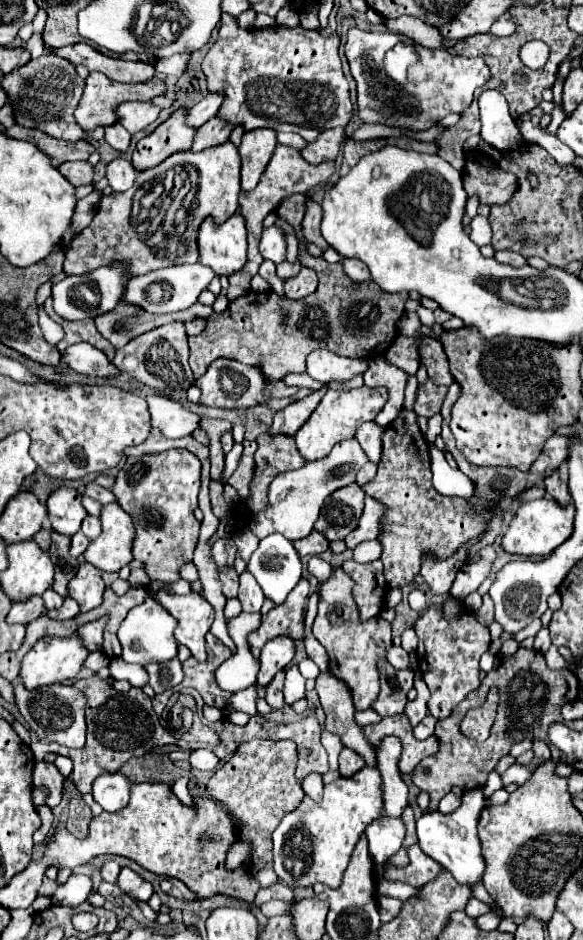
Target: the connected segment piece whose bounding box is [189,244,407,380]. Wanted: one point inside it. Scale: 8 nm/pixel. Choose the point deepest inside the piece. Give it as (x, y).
(354, 320)

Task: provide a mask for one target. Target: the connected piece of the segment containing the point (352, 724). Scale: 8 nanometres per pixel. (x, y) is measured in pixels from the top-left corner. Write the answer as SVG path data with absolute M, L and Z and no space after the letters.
M321 672L315 688L327 716L325 728L331 734L337 734L345 746L361 754L367 766L375 766L375 748L365 740L361 726L355 722L355 706L349 686L339 678L333 678L333 674Z

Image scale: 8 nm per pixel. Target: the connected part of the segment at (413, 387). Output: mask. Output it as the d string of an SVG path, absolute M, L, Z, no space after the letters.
M409 376L409 380L405 389L404 408L413 411L413 405L416 401L416 393L418 390L418 380L416 376Z

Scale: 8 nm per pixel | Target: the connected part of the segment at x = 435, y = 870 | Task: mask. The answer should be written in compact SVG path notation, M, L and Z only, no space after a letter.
M417 844L407 848L407 856L409 856L409 864L403 868L387 864L383 870L383 878L405 882L405 884L411 884L415 888L421 888L441 872L441 864L435 862L433 858L425 856Z

